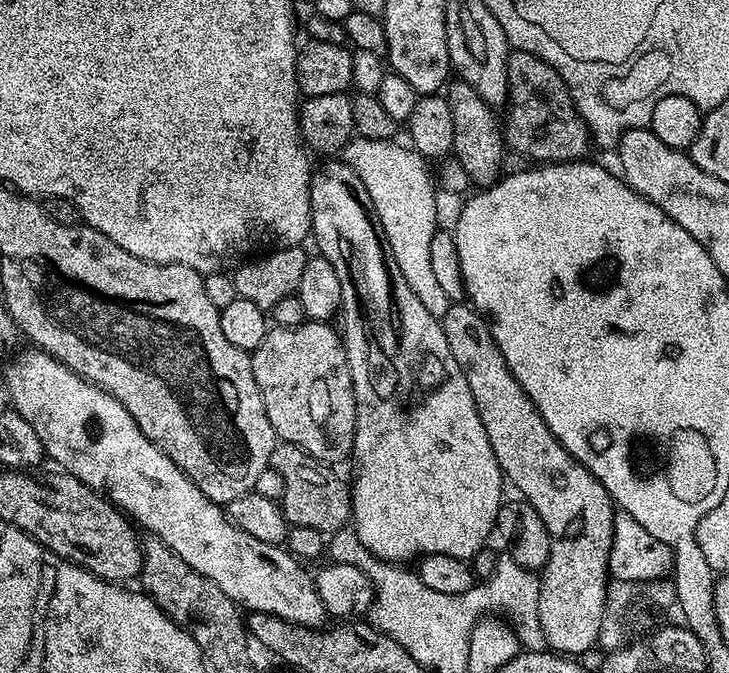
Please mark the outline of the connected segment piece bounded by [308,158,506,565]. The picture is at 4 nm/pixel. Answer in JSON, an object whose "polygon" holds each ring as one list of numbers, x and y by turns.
{"polygon":[[332,158,320,169,313,171,310,176,310,191,308,193,310,205,310,236,318,247,319,255,328,259,330,266,334,266,338,273,338,282,342,282,342,339,344,349,348,355,348,365,352,375,352,389,356,399,356,433,352,447,352,468,350,491,352,493,351,527,356,529,358,538,366,550,370,550,378,558,388,560,392,564,403,565,404,560,415,561,430,554,446,554,456,556,459,560,468,560,474,557,480,548,489,543,488,535,496,524,496,515,500,512,500,495,506,489,506,480,498,466,498,458,494,458,494,450,490,446,490,438,486,438,486,426,482,426,482,418,478,418,478,410,474,406,474,394,470,394,470,386,466,382,466,374,458,362,454,362,454,354,450,354,450,346,446,342,443,323,418,302,418,294,410,290,406,278,402,278,402,270,392,262,392,257,384,243,379,224,376,223,376,213,372,210,370,194,362,186,362,178,350,170,350,166,343,159]]}

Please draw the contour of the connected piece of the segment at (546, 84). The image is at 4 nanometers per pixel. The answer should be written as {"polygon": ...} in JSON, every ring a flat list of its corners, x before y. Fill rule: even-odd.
{"polygon":[[509,51,506,62,508,79,508,124,503,125,505,145,512,148,528,162,542,164,565,164,571,160,583,160,589,155,590,137,588,127,578,114,570,98,566,82,542,58,529,52]]}

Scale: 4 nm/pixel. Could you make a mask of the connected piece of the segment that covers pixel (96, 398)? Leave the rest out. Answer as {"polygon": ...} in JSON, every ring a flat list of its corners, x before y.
{"polygon":[[35,346,29,349,29,352,17,351,11,357,13,360,5,366,2,380,8,386,11,407,38,434,45,457,60,467,57,469,78,478,87,488,99,492,105,500,112,501,141,529,144,527,148,534,174,550,182,562,186,562,198,574,210,578,210,582,214,582,214,586,218,586,218,590,222,590,222,594,226,594,226,598,230,598,241,609,274,614,292,624,313,630,325,623,323,620,326,620,326,613,322,598,318,598,313,573,307,572,304,569,307,567,287,547,250,538,250,534,228,519,221,505,206,498,206,494,202,494,202,490,190,482,188,475,174,466,174,462,170,462,170,458,166,458,166,454,162,454,162,450,158,450,158,446,154,446,154,442,150,442,150,438,138,430,138,422,130,418,130,410,126,410,118,398,58,362,49,352]]}

